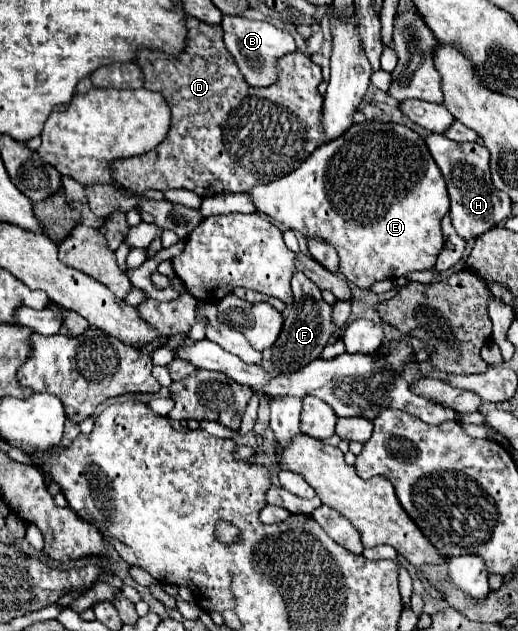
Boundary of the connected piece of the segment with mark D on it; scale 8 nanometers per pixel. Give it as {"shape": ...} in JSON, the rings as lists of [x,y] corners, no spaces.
{"shape":[[[189,17],[187,19],[187,47],[181,55],[173,57],[173,55],[167,55],[163,51],[145,51],[141,49],[137,53],[137,65],[141,67],[143,71],[143,79],[145,79],[145,87],[149,91],[157,91],[165,97],[165,101],[169,103],[171,107],[171,113],[173,113],[173,119],[171,119],[171,131],[167,135],[167,139],[155,147],[153,151],[141,155],[141,157],[131,157],[131,159],[121,159],[121,161],[115,161],[113,163],[113,177],[117,183],[121,183],[125,189],[133,191],[133,193],[143,193],[143,191],[149,191],[149,189],[157,189],[157,191],[169,191],[169,189],[189,189],[193,193],[197,193],[201,199],[205,197],[211,197],[211,195],[227,195],[227,193],[247,193],[251,187],[255,185],[261,185],[261,183],[271,183],[271,181],[277,181],[277,177],[285,177],[289,175],[293,169],[297,169],[319,145],[321,145],[321,107],[323,107],[323,97],[319,95],[317,87],[319,83],[323,81],[321,79],[321,69],[303,53],[295,51],[295,53],[289,53],[285,55],[283,59],[279,59],[279,81],[271,87],[265,87],[265,89],[257,89],[257,87],[249,87],[241,75],[241,71],[237,69],[231,53],[225,49],[223,45],[223,31],[221,31],[221,25],[209,25],[209,23],[203,23],[199,19],[193,19]]]}

